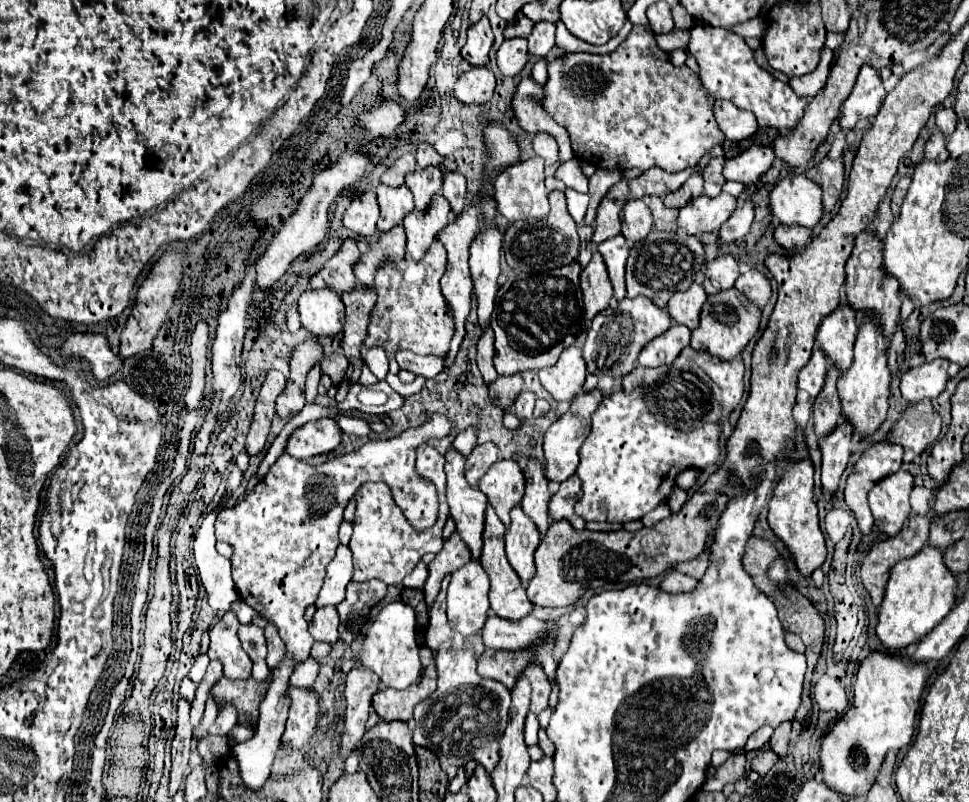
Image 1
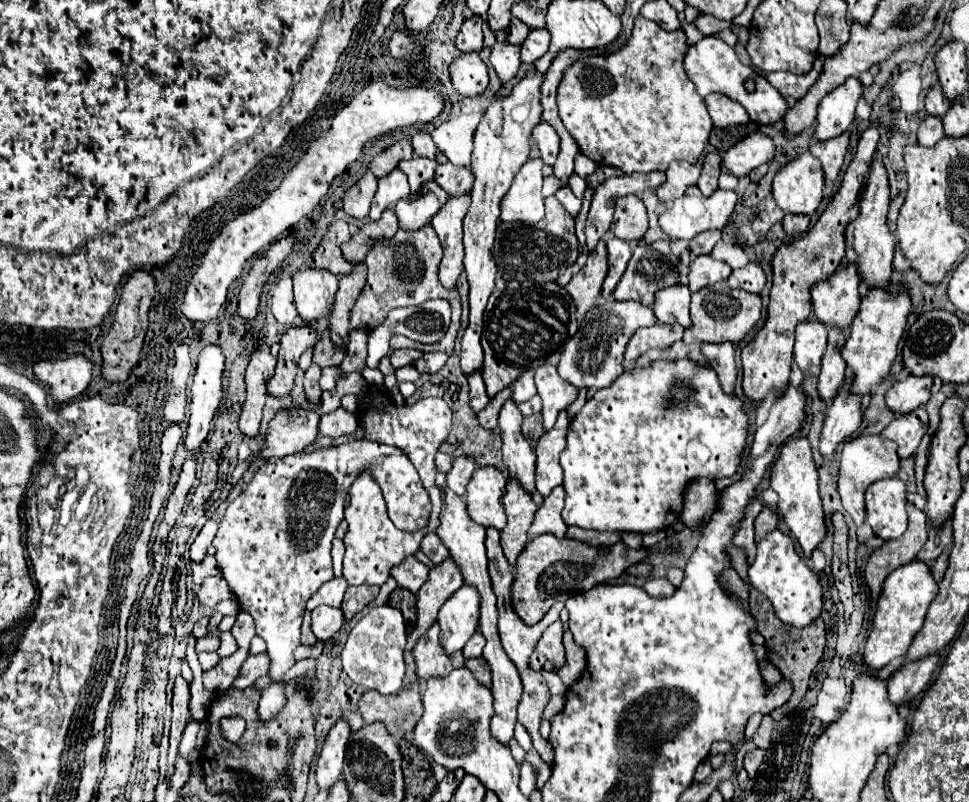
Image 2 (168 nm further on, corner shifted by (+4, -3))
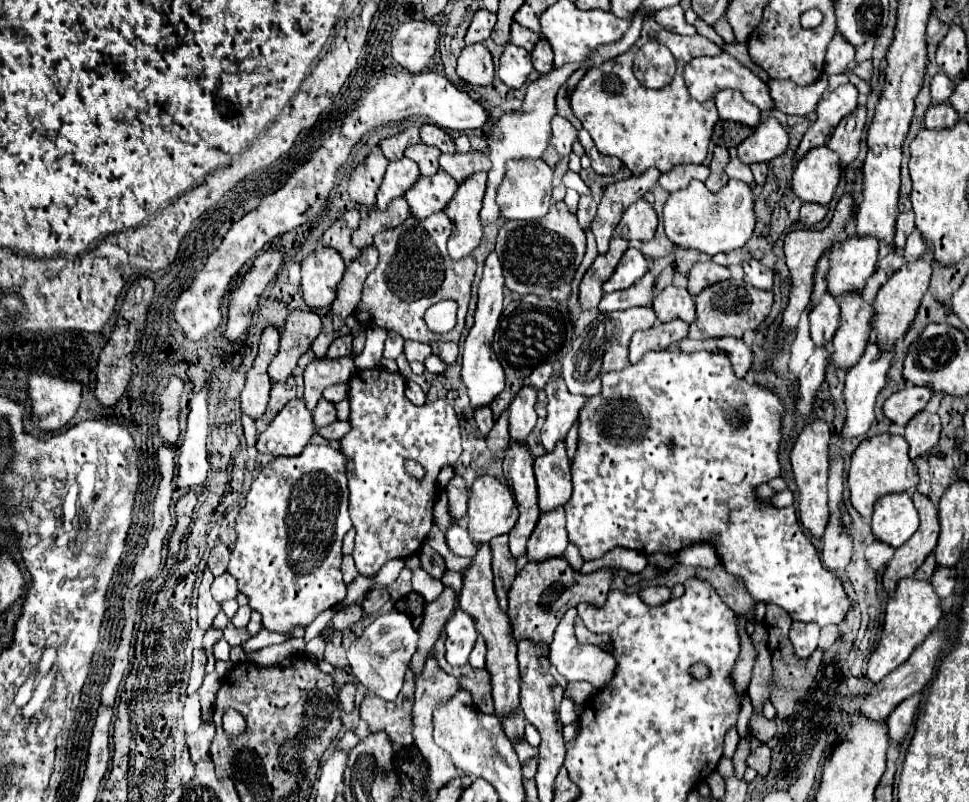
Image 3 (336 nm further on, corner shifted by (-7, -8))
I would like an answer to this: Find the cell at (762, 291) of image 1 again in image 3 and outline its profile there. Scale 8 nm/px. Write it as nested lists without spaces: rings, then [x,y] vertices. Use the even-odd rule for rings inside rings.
[[[749,258],[743,262],[743,268],[745,268],[745,276],[743,280],[759,290],[771,290],[773,286],[773,270],[763,266],[759,260],[755,258]]]

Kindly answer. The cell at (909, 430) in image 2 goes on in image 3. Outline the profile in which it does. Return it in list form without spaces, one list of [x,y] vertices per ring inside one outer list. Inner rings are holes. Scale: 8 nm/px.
[[[925,410],[913,416],[913,420],[907,424],[903,434],[909,444],[909,458],[915,460],[925,452],[929,452],[939,440],[939,430],[941,430],[941,422],[937,414]]]

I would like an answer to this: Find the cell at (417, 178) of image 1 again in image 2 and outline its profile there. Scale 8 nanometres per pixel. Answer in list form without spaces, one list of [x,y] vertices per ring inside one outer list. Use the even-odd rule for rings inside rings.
[[[414,155],[412,159],[402,159],[402,163],[398,163],[398,167],[408,175],[408,183],[410,183],[410,189],[414,195],[418,195],[420,187],[434,179],[434,169],[436,169],[436,161],[434,159],[426,159],[426,157],[418,157]]]

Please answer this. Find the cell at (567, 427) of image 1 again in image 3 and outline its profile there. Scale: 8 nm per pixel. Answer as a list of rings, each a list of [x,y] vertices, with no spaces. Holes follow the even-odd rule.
[[[559,440],[553,452],[547,452],[535,458],[535,478],[539,490],[539,508],[541,512],[549,512],[557,506],[563,506],[571,492],[571,472],[565,440]]]

